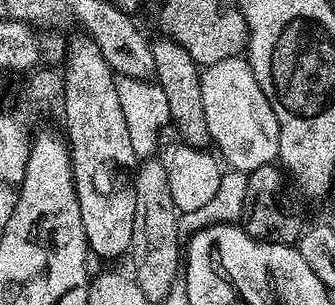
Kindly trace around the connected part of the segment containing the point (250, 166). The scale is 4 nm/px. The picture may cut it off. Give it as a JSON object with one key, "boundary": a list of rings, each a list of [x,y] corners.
{"boundary":[[[234,57],[215,61],[204,68],[201,72],[201,88],[203,89],[203,117],[207,121],[212,146],[216,148],[220,158],[226,164],[229,162],[228,166],[232,170],[256,173],[260,166],[272,164],[278,158],[279,133],[281,132],[278,117],[267,100],[266,94],[263,93],[263,89],[259,87],[259,81],[255,81],[255,73],[249,68],[248,58]]]}

